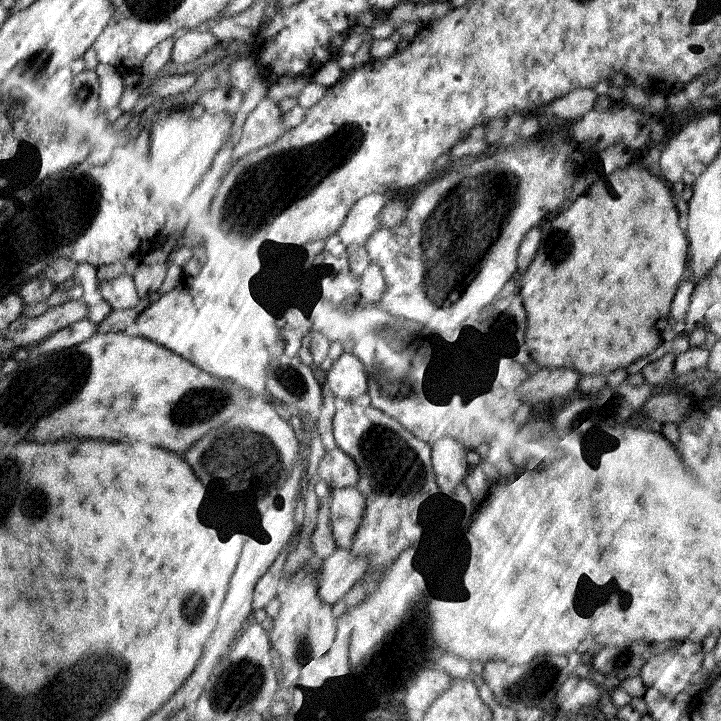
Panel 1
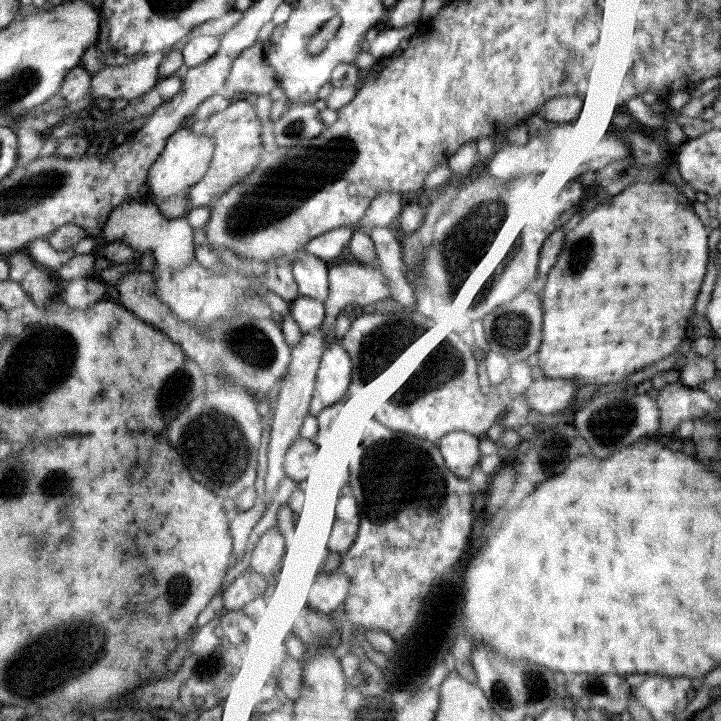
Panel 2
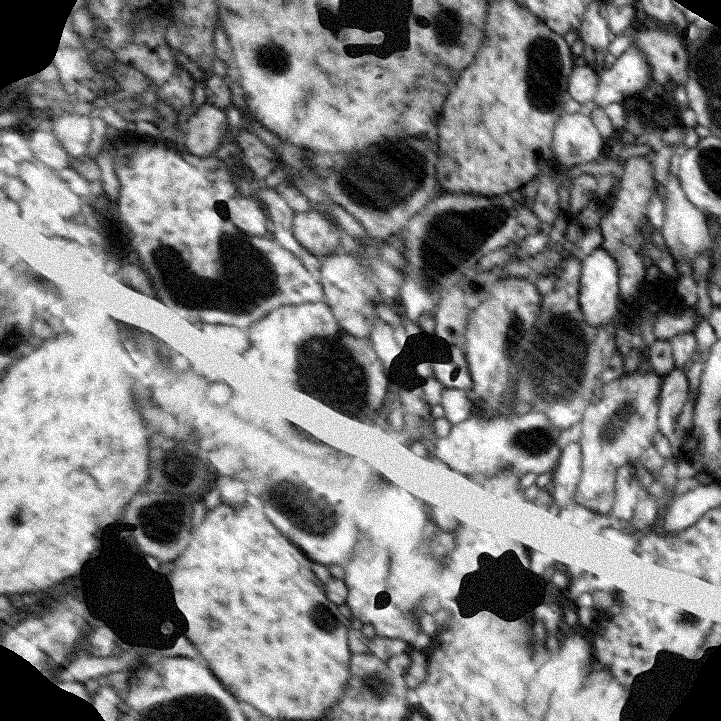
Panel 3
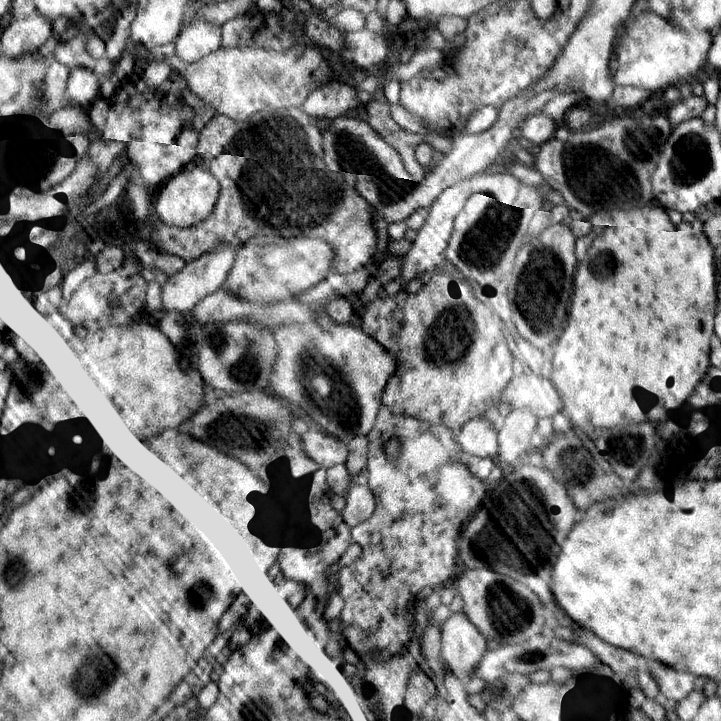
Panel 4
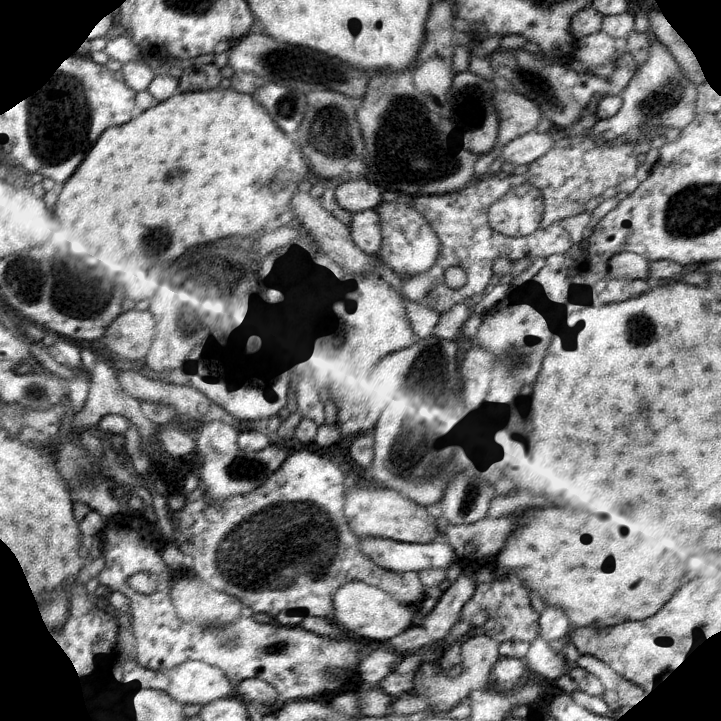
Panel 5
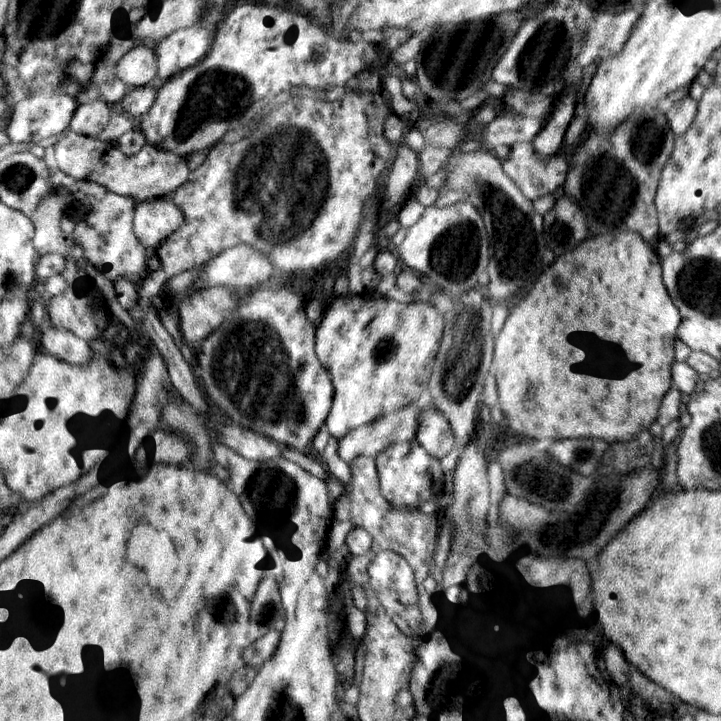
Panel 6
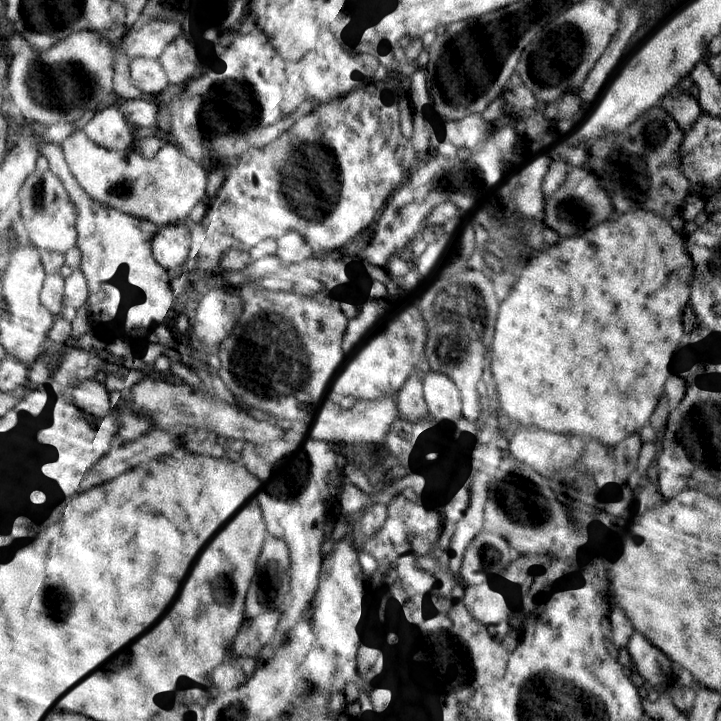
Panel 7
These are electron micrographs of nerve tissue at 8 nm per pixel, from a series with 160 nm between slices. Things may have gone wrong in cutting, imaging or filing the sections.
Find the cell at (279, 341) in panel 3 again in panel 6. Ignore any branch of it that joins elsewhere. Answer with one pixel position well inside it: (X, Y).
(382, 361)

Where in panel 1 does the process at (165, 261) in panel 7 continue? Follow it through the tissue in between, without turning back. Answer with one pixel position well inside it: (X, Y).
(181, 150)

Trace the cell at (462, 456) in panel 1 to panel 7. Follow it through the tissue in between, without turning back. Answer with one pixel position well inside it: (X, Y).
(443, 395)

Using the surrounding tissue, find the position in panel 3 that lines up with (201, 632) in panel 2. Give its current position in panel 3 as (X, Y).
(223, 49)

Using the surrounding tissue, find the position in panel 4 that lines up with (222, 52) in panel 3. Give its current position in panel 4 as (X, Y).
(216, 632)

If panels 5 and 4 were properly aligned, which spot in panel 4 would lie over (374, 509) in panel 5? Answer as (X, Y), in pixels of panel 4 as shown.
(280, 276)

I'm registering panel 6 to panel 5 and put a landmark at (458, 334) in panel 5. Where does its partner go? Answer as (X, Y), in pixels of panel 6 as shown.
(311, 463)

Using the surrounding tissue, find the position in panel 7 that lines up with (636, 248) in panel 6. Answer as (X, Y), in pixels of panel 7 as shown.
(656, 217)

